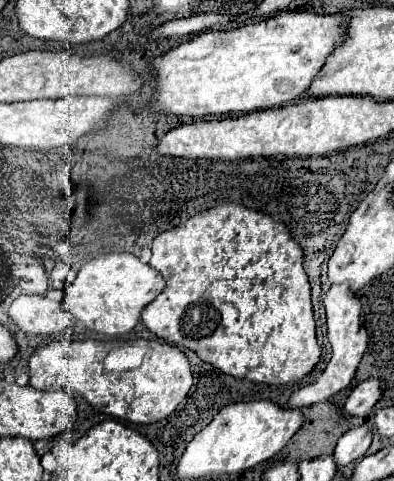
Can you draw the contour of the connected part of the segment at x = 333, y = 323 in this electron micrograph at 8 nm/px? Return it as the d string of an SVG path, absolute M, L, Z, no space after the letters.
M332 285L324 297L324 309L326 309L326 327L328 327L328 339L332 345L332 359L326 365L324 373L310 385L298 389L296 393L292 393L288 407L300 409L300 407L308 407L314 403L320 403L332 395L336 395L338 391L342 391L344 387L350 385L350 381L354 379L356 367L366 351L368 345L368 333L364 329L362 323L362 305L356 297L356 293L346 287L346 285Z

